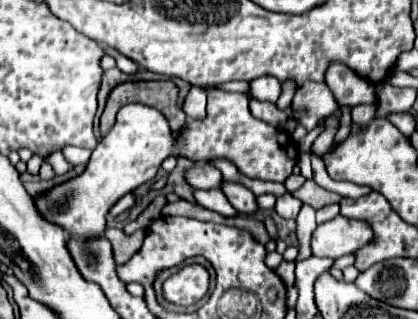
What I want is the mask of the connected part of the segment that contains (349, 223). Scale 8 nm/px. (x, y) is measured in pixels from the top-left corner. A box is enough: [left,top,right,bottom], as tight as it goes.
[311,216,373,258]

